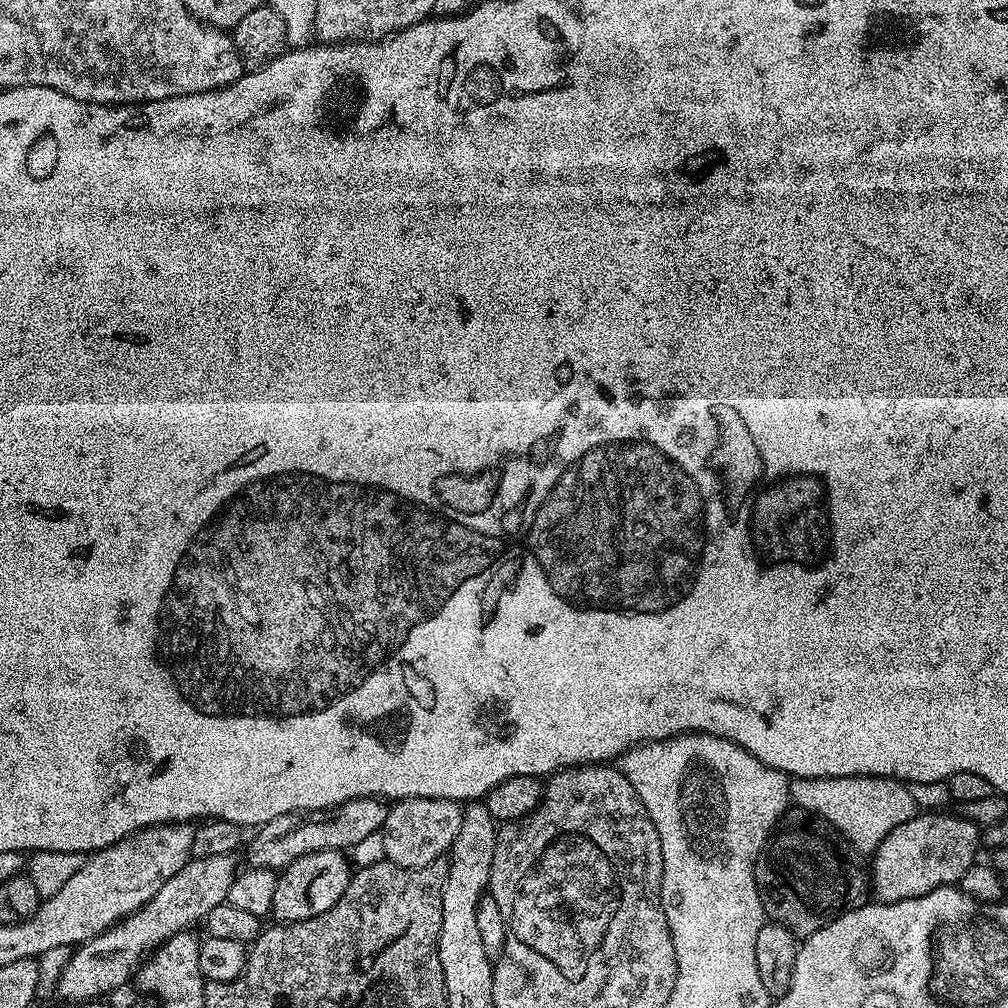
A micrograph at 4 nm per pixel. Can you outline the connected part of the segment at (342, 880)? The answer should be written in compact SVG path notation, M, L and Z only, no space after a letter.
M341 850L315 852L290 862L276 877L271 919L293 924L299 920L309 920L318 914L326 914L326 910L330 910L330 906L342 898L352 874L349 857Z

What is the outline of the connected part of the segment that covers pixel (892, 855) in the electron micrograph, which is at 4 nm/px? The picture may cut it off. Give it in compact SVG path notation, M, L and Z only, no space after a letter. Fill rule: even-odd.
M928 810L914 815L904 825L886 834L885 840L877 846L871 857L872 864L870 860L870 892L877 901L889 904L930 894L930 890L935 888L959 885L962 874L966 874L966 870L977 863L976 847L981 847L982 844L982 828L961 814L947 816L948 814L944 810Z

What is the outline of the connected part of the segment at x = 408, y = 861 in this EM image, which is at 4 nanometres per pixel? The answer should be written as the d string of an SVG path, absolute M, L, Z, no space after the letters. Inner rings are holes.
M410 798L395 801L388 808L388 817L384 819L384 854L391 864L403 868L427 868L435 860L441 859L451 849L454 838L458 838L458 830L462 830L462 814L464 808L457 801L440 798Z

